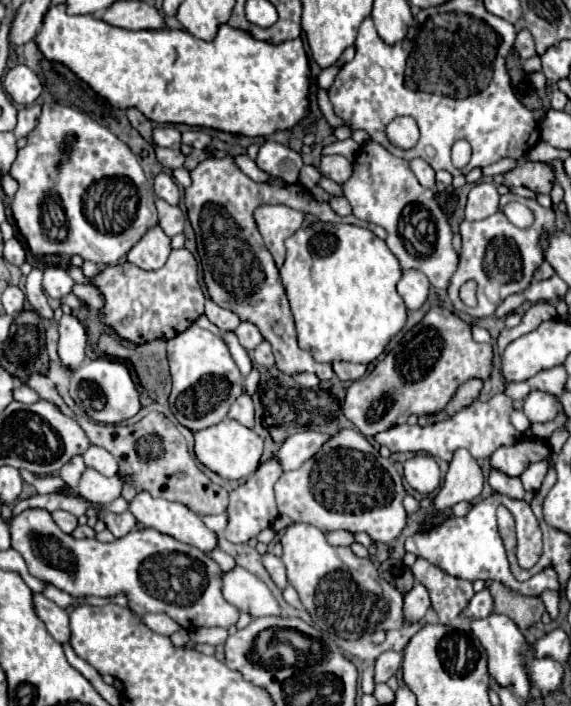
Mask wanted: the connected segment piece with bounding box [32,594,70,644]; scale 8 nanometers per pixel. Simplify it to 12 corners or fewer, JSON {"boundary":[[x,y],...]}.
{"boundary":[[42,594],[32,604],[52,638],[60,644],[70,636],[68,614]]}

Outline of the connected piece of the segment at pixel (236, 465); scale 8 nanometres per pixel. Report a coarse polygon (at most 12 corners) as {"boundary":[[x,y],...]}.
{"boundary":[[224,418],[194,432],[194,454],[226,482],[252,474],[262,444]]}

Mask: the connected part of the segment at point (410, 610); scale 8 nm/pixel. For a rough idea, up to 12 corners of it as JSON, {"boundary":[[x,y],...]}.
{"boundary":[[420,582],[404,594],[406,624],[418,622],[430,608]]}

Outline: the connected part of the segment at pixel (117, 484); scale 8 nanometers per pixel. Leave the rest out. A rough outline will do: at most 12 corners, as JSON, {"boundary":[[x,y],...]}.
{"boundary":[[90,468],[78,484],[80,496],[108,506],[122,492],[120,476]]}

